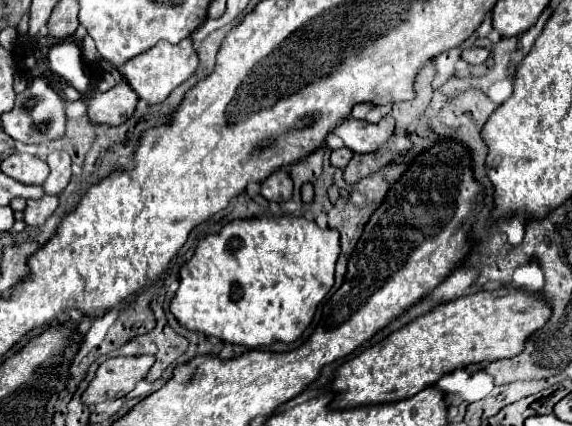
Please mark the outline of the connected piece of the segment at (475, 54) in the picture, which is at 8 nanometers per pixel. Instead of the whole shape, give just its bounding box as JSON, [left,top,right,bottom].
[462,46,490,64]

